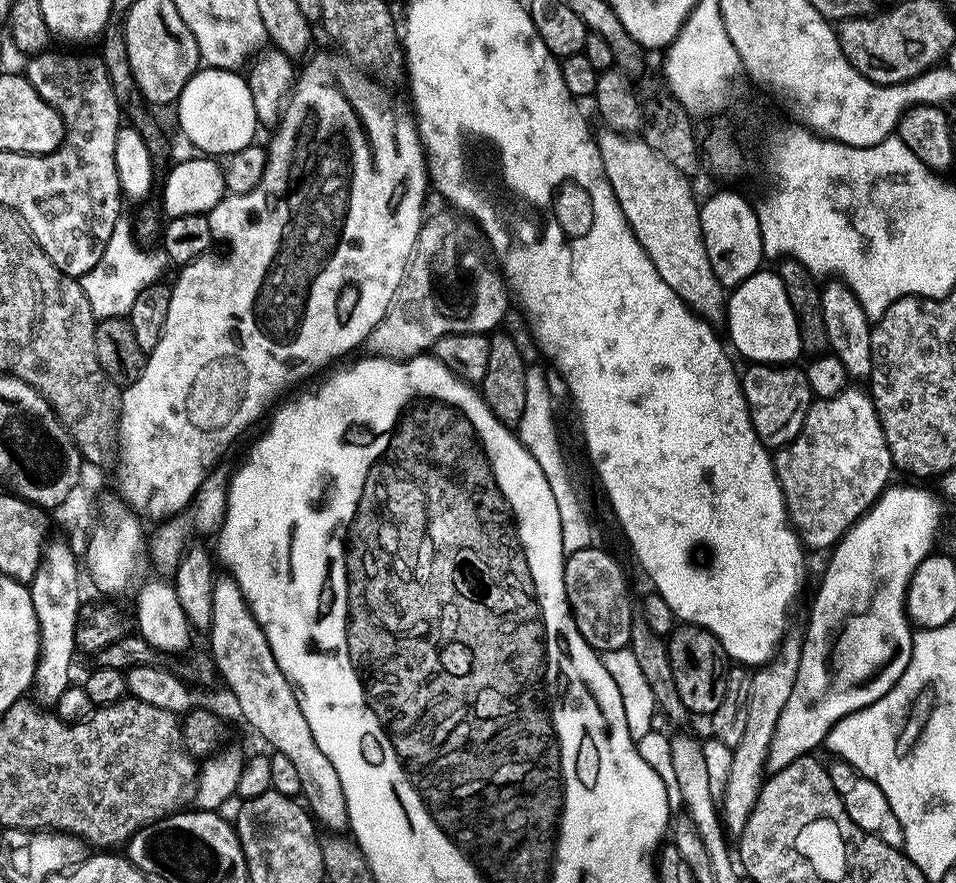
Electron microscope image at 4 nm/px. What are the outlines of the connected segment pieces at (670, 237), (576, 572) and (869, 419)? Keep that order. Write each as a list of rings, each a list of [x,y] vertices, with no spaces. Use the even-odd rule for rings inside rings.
[[[604,130],[595,137],[600,148],[600,157],[604,163],[604,177],[610,182],[612,193],[616,196],[622,214],[628,219],[629,226],[636,236],[636,241],[646,250],[650,262],[658,270],[660,280],[666,282],[678,293],[697,316],[709,321],[723,321],[726,316],[726,289],[718,282],[706,254],[704,235],[700,225],[700,204],[692,197],[689,177],[684,176],[660,154],[656,153],[641,138],[633,138],[623,132]]]
[[[599,546],[567,553],[564,562],[564,589],[568,608],[582,638],[598,653],[622,650],[632,642],[632,592],[615,558]]]
[[[842,391],[829,400],[813,399],[802,430],[774,456],[788,518],[809,549],[839,545],[844,533],[889,487],[888,479],[894,473],[892,455],[871,395],[852,391]]]

